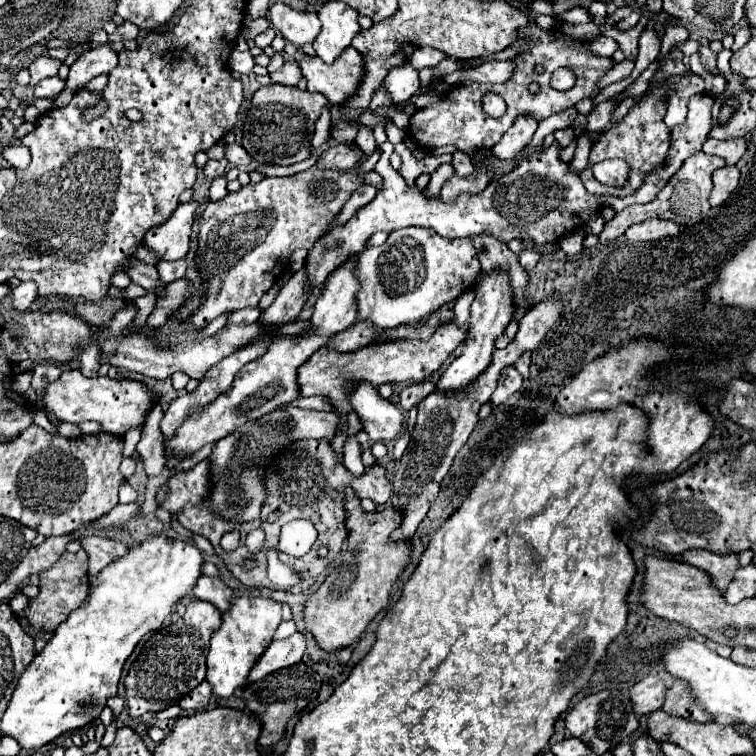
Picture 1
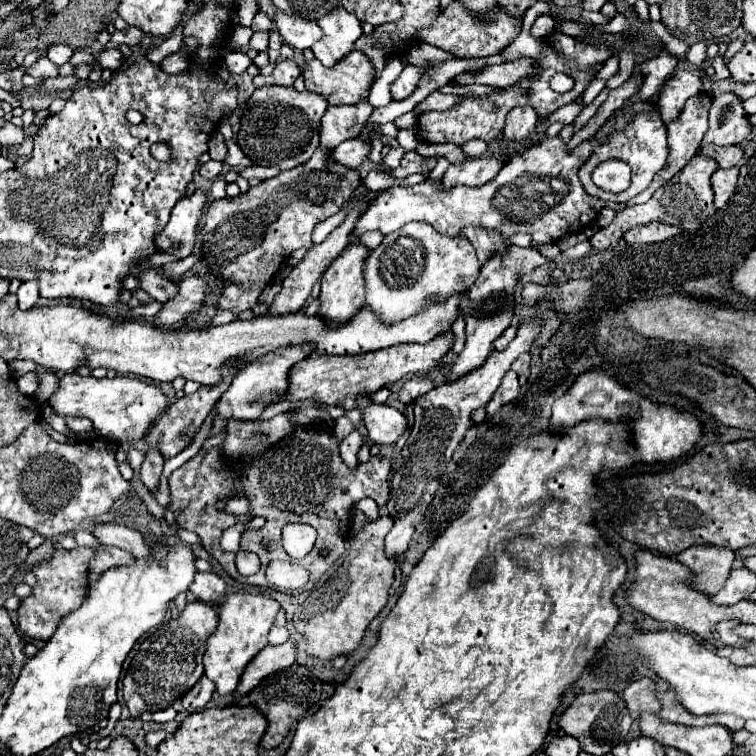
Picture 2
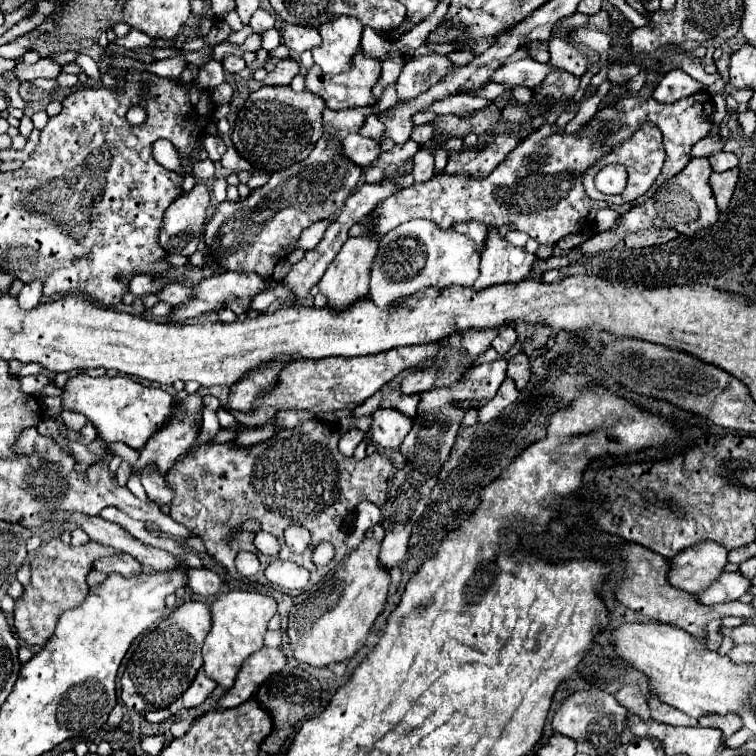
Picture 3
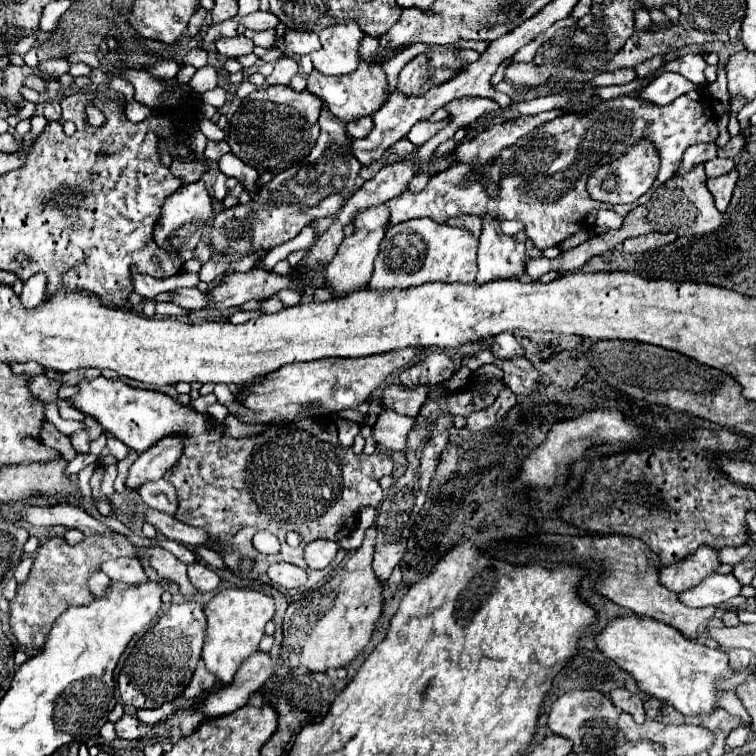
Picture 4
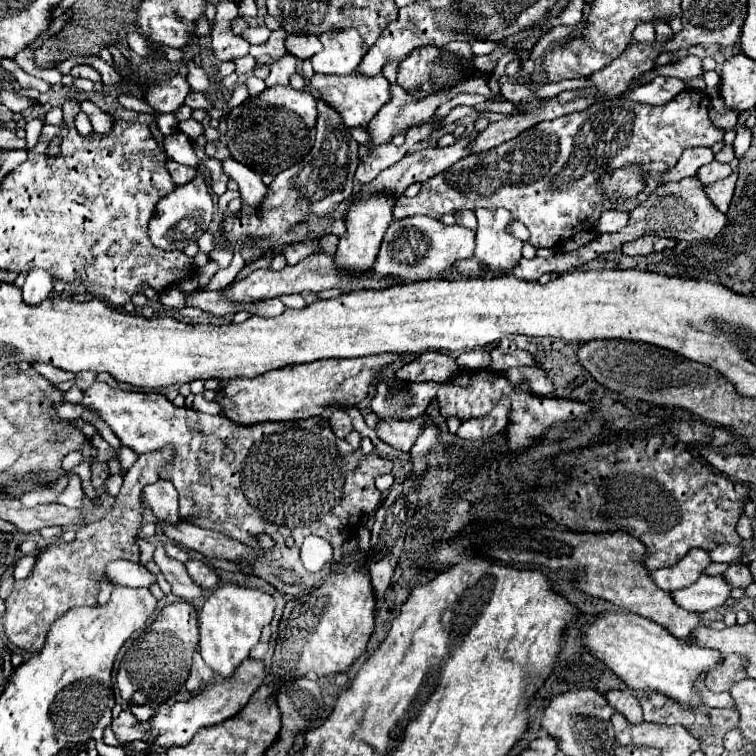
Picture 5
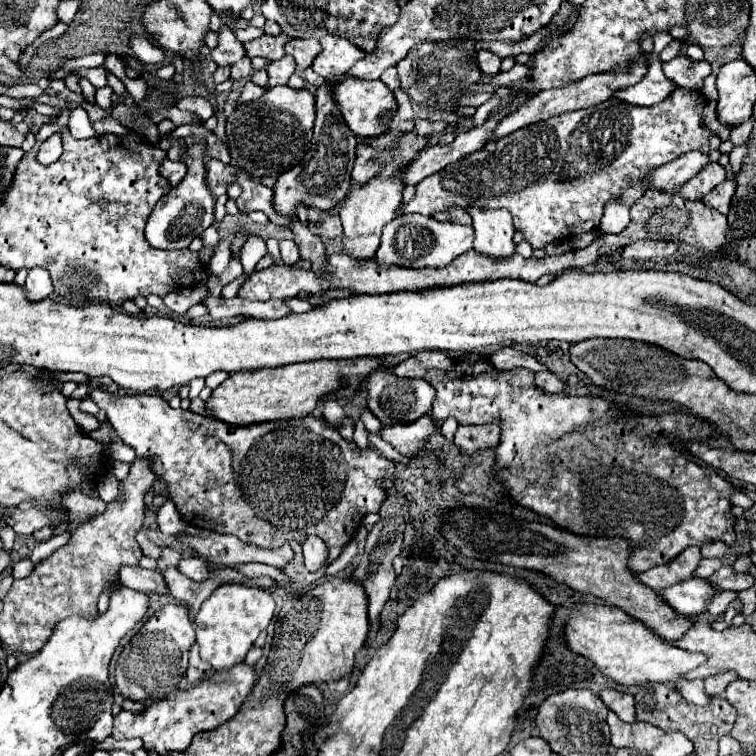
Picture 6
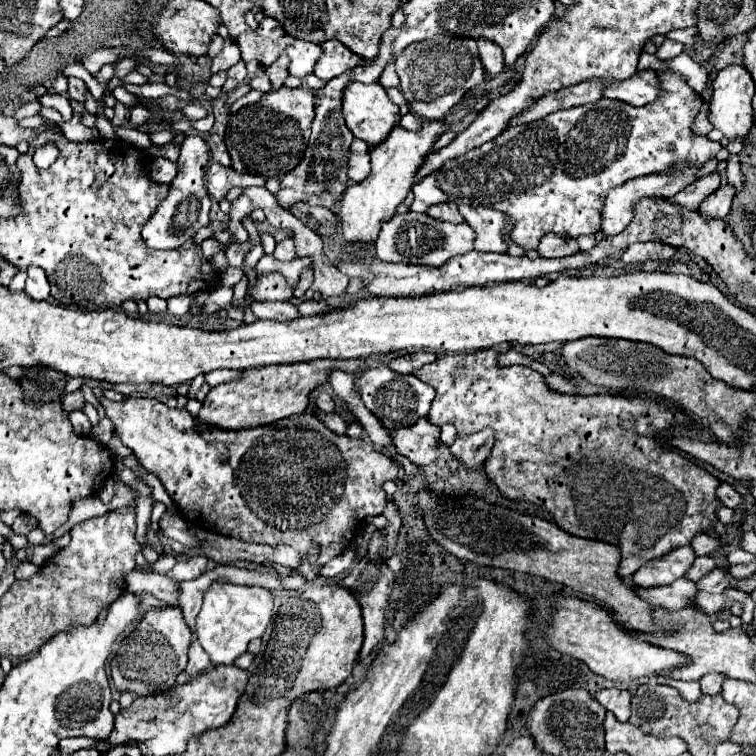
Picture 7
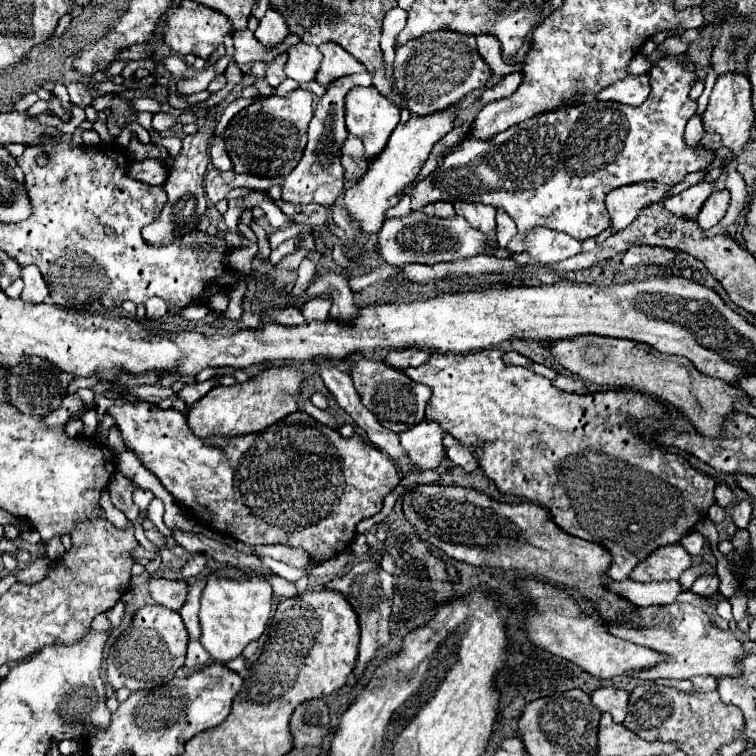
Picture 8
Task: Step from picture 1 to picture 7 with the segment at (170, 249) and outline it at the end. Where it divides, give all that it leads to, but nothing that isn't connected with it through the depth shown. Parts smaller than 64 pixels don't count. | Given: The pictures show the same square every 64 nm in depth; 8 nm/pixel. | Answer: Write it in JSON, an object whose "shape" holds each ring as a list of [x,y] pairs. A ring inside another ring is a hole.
{"shape":[[[186,136],[184,142],[182,142],[182,148],[180,148],[180,156],[176,160],[176,166],[178,166],[178,174],[176,178],[170,182],[170,190],[168,190],[168,198],[164,200],[164,204],[158,206],[156,214],[146,222],[146,226],[142,228],[142,238],[144,242],[150,246],[150,248],[178,248],[182,246],[186,240],[194,238],[194,234],[202,228],[202,226],[208,226],[208,212],[210,212],[210,196],[206,192],[206,186],[204,186],[204,174],[206,174],[206,168],[210,164],[210,150],[208,150],[208,144],[202,136]]]}

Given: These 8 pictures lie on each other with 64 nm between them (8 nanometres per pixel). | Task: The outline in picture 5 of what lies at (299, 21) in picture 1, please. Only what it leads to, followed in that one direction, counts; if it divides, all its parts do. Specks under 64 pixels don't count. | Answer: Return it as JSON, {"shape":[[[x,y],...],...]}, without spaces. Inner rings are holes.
{"shape":[[[288,36],[286,50],[288,50],[288,54],[296,56],[298,60],[308,60],[322,50],[322,44],[316,36]]]}

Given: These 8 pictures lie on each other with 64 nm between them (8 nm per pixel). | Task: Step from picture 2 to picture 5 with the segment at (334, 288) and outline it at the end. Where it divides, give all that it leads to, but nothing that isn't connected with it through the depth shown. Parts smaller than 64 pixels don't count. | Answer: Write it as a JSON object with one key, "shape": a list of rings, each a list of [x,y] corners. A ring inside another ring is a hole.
{"shape":[[[372,194],[366,200],[352,202],[346,208],[346,234],[340,236],[338,250],[336,250],[336,264],[338,268],[346,268],[350,272],[368,272],[374,266],[382,236],[386,228],[390,226],[392,218],[392,208],[396,204],[396,196],[386,196],[386,194]]]}

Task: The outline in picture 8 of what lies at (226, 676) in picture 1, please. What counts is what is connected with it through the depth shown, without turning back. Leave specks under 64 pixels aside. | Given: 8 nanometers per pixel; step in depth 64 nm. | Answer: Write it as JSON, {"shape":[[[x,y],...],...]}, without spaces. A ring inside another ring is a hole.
{"shape":[[[216,574],[206,576],[206,584],[200,598],[200,626],[202,626],[202,646],[208,650],[214,662],[228,662],[242,654],[242,650],[252,642],[258,640],[268,624],[272,610],[272,588],[264,578],[246,578],[246,580],[234,580],[234,578],[220,578]]]}

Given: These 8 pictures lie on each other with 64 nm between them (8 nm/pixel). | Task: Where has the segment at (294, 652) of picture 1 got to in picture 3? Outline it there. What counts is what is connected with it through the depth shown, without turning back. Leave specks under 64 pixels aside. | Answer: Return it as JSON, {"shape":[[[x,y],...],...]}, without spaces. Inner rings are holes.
{"shape":[[[262,648],[258,652],[254,652],[240,668],[236,682],[230,690],[226,690],[226,694],[218,700],[218,710],[228,710],[228,708],[236,708],[242,702],[246,702],[258,688],[260,684],[280,672],[286,664],[286,658],[282,654],[282,650],[278,648]]]}

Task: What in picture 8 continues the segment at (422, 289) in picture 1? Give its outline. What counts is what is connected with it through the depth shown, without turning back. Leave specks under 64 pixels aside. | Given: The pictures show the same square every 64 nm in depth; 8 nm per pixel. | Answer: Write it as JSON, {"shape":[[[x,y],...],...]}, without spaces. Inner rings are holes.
{"shape":[[[418,210],[410,212],[404,218],[386,220],[378,236],[380,236],[378,244],[380,244],[382,258],[394,266],[402,266],[410,262],[432,266],[438,262],[454,262],[454,260],[462,260],[462,258],[470,258],[478,254],[500,258],[506,258],[512,254],[498,245],[492,249],[488,248],[488,238],[480,230],[472,228],[462,216],[436,218],[436,216],[426,216],[424,212],[418,212]]]}

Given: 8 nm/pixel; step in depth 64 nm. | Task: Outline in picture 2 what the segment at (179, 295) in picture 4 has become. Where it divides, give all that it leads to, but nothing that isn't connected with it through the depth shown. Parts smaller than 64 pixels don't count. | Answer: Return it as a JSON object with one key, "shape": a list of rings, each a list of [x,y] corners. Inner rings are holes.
{"shape":[[[144,270],[140,274],[140,286],[154,296],[154,300],[158,302],[168,302],[170,298],[174,298],[174,294],[178,292],[178,286],[172,280],[166,280],[162,276],[158,276],[154,270]]]}

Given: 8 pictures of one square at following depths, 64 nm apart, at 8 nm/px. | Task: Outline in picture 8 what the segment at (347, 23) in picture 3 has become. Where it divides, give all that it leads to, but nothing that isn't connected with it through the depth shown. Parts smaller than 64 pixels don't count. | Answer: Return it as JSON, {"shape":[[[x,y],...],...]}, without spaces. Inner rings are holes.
{"shape":[[[320,44],[318,48],[322,52],[322,64],[316,76],[316,82],[320,86],[328,86],[330,82],[348,76],[348,74],[358,74],[364,72],[364,64],[358,64],[358,60],[354,60],[354,56],[350,56],[342,46],[338,44]]]}

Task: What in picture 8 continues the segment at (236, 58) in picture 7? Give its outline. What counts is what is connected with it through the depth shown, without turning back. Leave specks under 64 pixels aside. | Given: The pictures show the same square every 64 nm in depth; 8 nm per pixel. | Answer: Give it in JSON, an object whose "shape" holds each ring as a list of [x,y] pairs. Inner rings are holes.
{"shape":[[[224,56],[224,58],[220,58],[216,64],[204,68],[196,77],[180,79],[177,82],[177,92],[182,95],[192,95],[206,90],[209,83],[218,76],[218,74],[222,74],[230,62],[232,62],[232,60]]]}

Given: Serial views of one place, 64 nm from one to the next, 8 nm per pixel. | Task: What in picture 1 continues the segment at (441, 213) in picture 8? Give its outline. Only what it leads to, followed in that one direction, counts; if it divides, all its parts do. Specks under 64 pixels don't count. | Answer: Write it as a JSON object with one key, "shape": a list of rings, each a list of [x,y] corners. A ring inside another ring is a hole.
{"shape":[[[476,234],[472,238],[474,248],[478,252],[478,260],[482,264],[484,272],[490,272],[490,268],[506,268],[512,276],[514,288],[526,288],[528,286],[528,274],[518,264],[518,256],[500,240],[496,240],[490,234]]]}

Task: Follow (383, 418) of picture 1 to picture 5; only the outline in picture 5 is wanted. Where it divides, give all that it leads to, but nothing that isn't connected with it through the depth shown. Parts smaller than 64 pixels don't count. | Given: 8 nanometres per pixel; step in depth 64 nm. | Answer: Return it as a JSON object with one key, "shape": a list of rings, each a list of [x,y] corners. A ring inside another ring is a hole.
{"shape":[[[418,418],[418,420],[380,420],[376,426],[376,432],[378,432],[378,438],[384,440],[386,444],[390,444],[394,450],[410,452],[410,448],[414,446],[414,440],[420,436],[422,428],[426,428],[426,424],[422,420],[424,418]]]}

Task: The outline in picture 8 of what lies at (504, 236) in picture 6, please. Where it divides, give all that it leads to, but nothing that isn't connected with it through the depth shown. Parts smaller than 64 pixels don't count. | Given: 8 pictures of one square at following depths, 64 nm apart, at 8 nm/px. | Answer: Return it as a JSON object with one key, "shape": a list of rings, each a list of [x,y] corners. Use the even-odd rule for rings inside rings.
{"shape":[[[454,202],[456,214],[464,216],[470,226],[478,228],[480,232],[484,232],[488,238],[492,234],[496,234],[496,208],[488,206],[488,204],[476,204],[476,202]]]}

